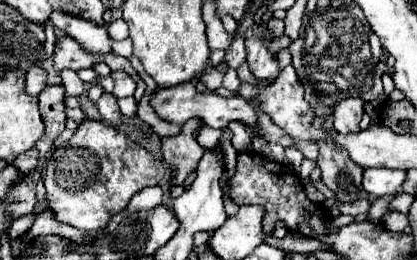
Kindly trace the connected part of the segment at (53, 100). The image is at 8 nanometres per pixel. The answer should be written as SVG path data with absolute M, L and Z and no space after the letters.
M63 84L45 86L45 90L39 94L39 110L41 110L41 118L45 122L45 136L35 144L41 152L39 166L43 166L45 152L53 146L53 140L65 130L65 120L67 120L65 96L67 94L65 94Z

